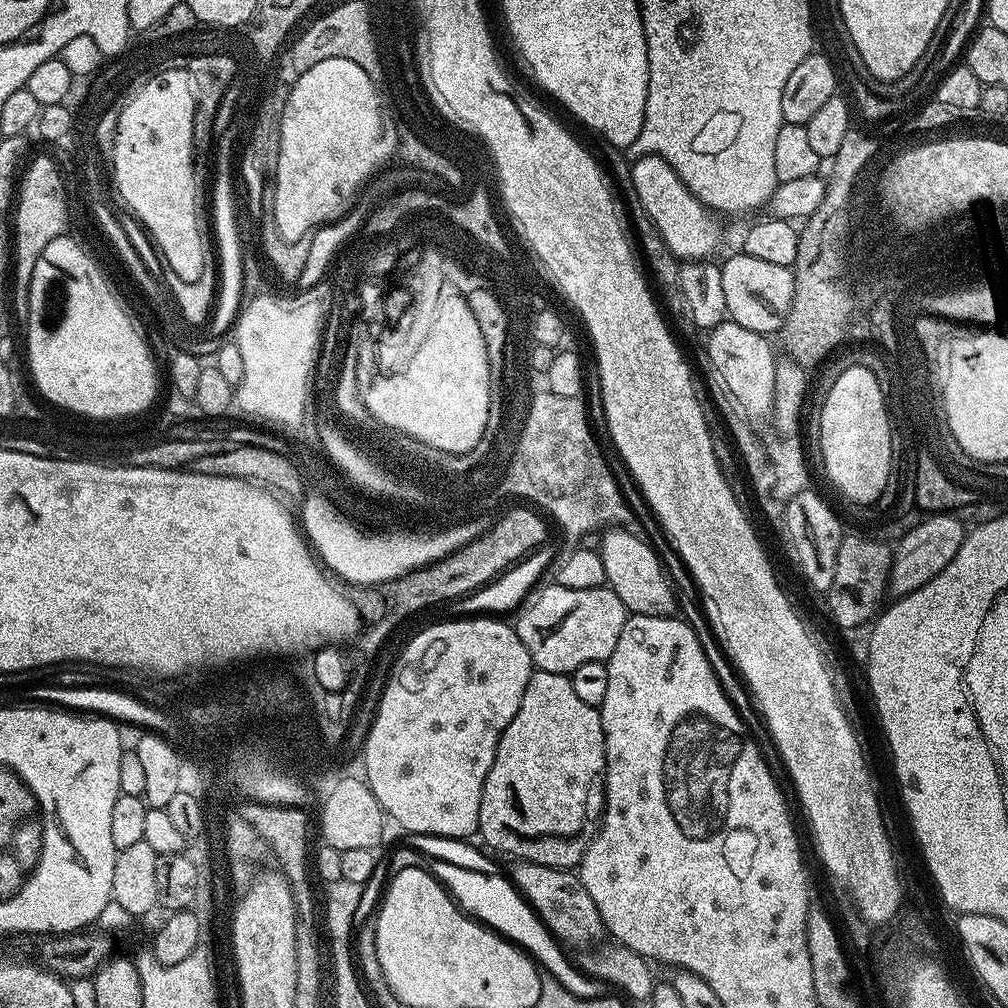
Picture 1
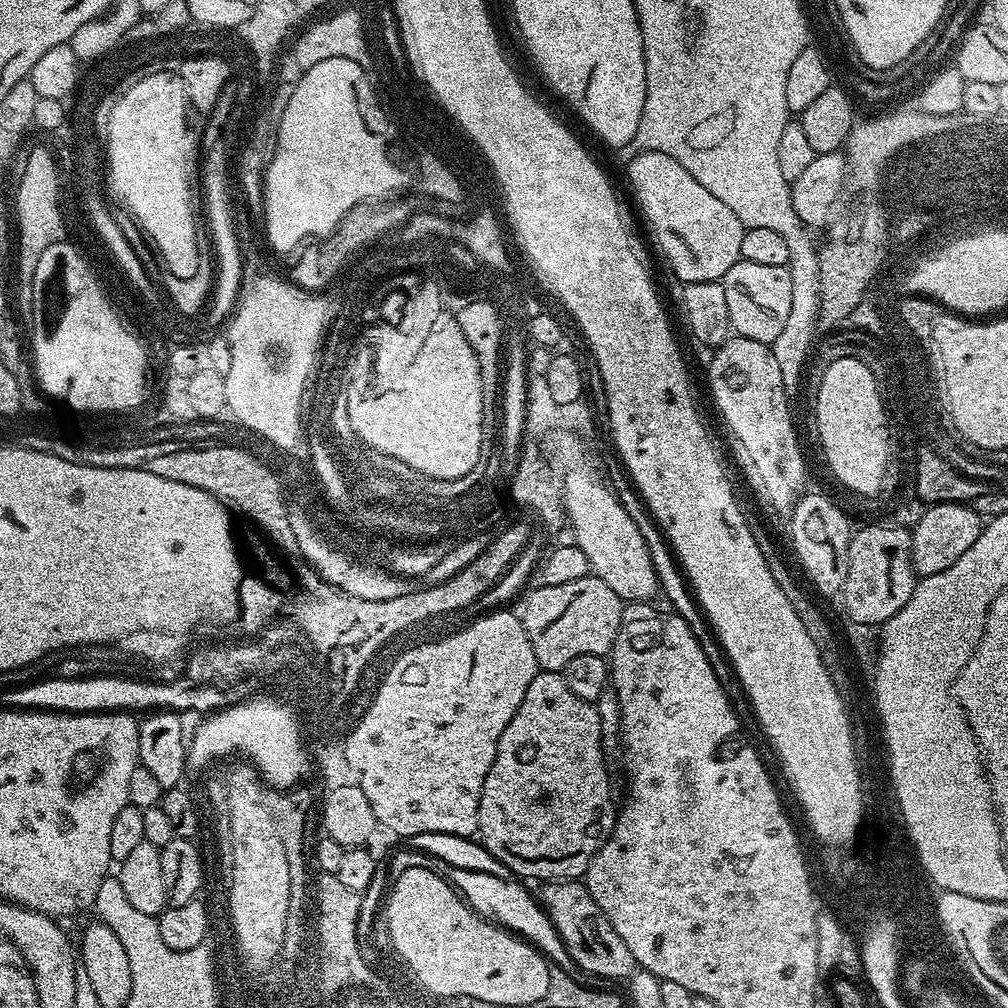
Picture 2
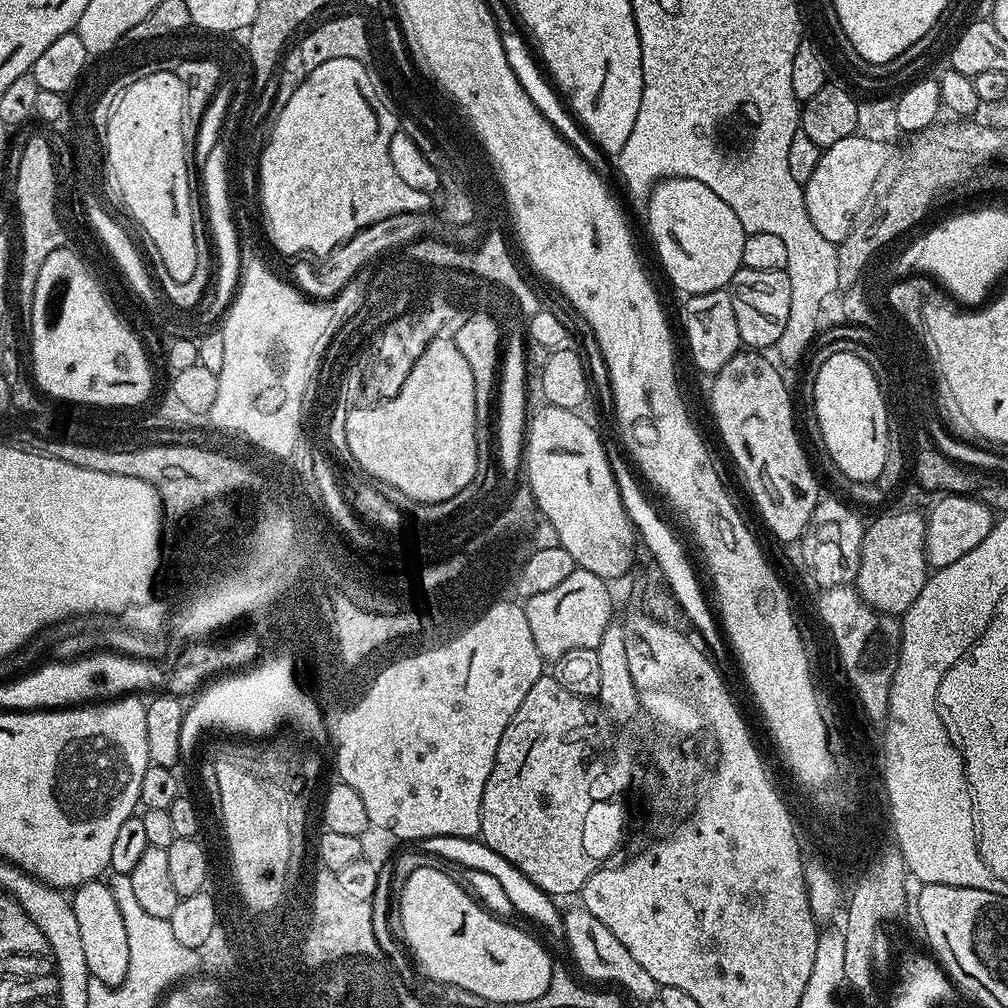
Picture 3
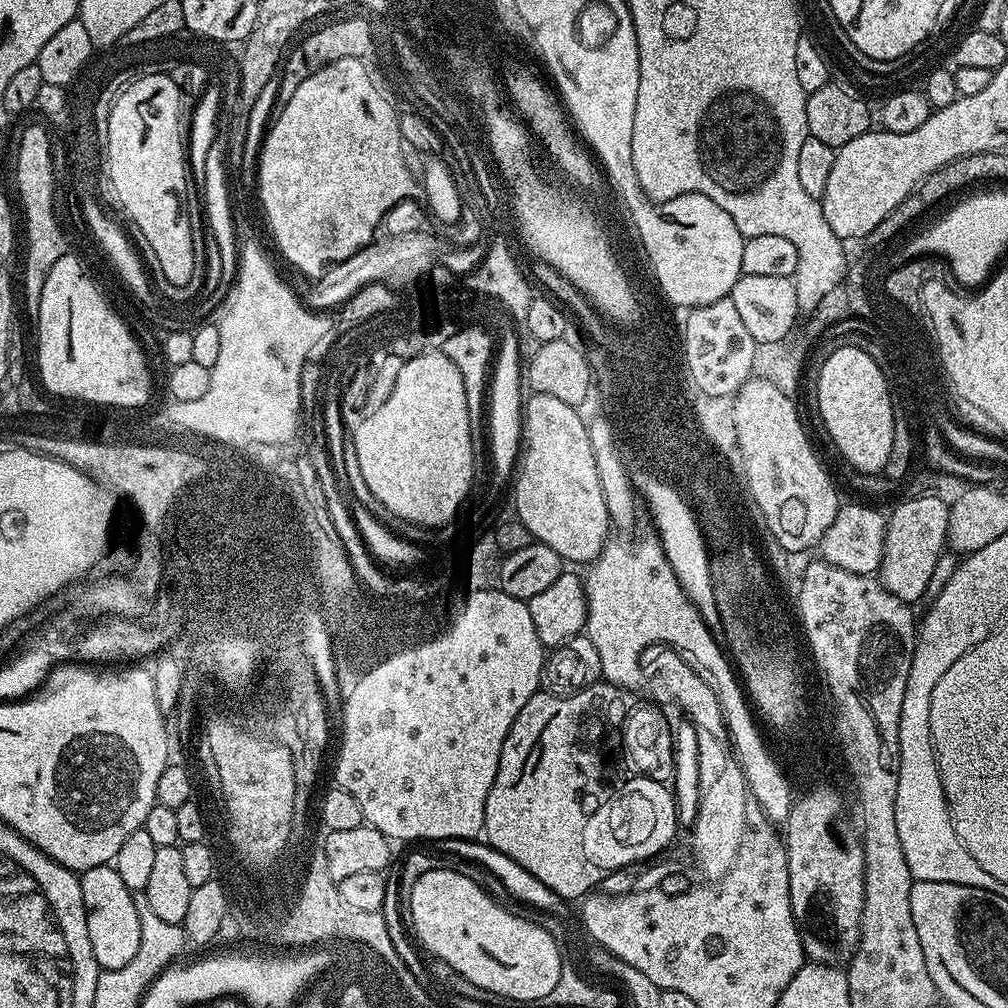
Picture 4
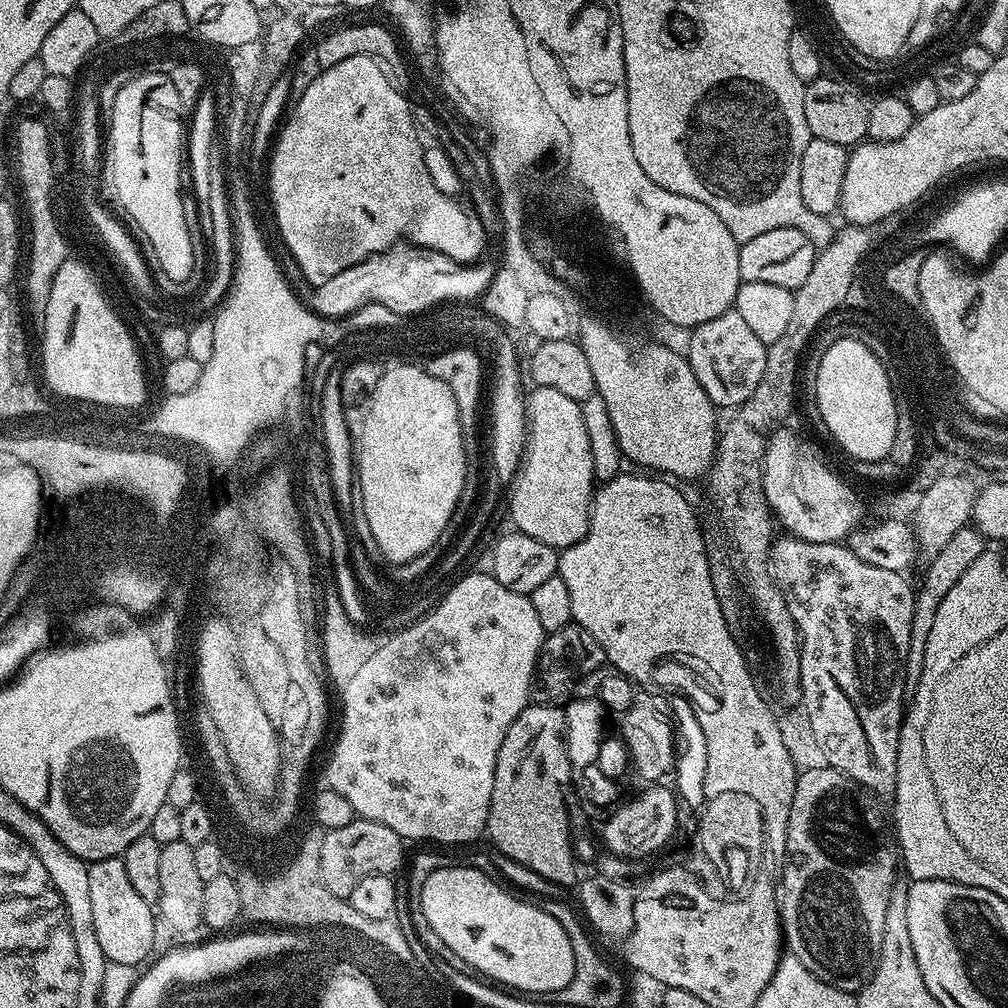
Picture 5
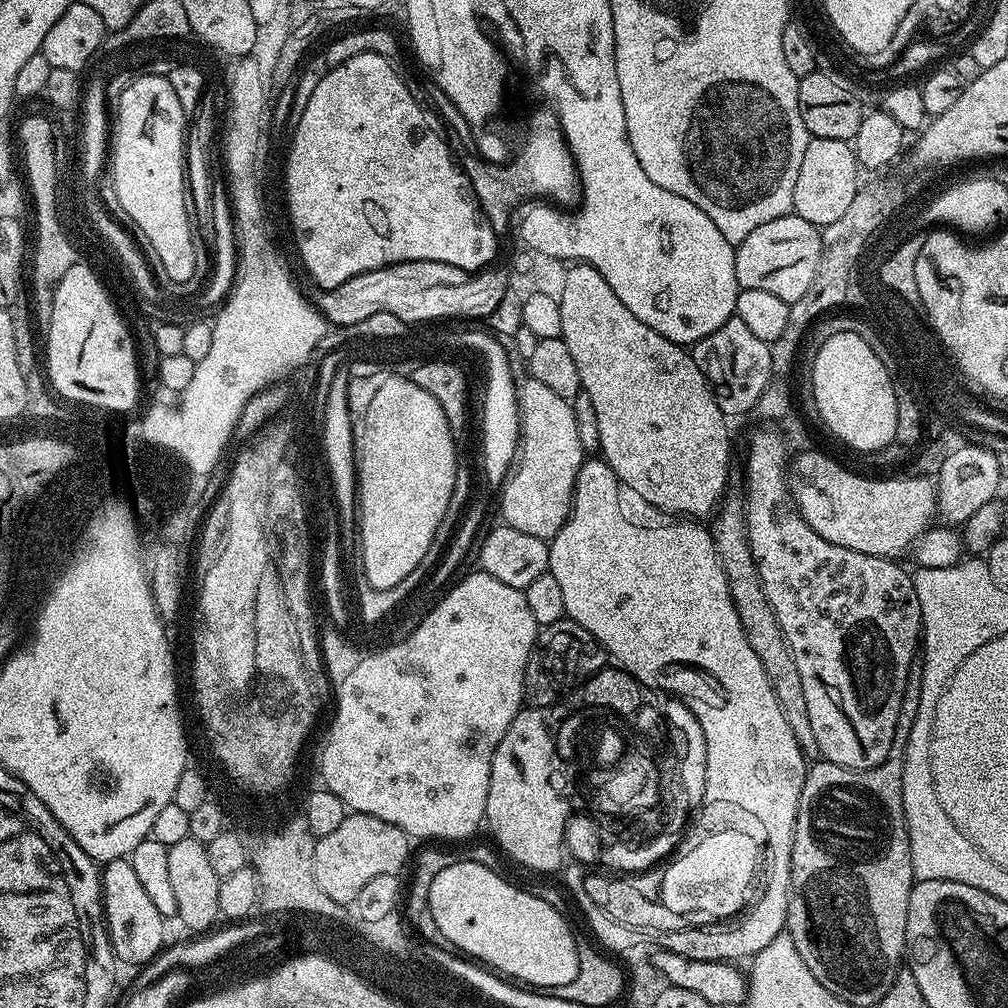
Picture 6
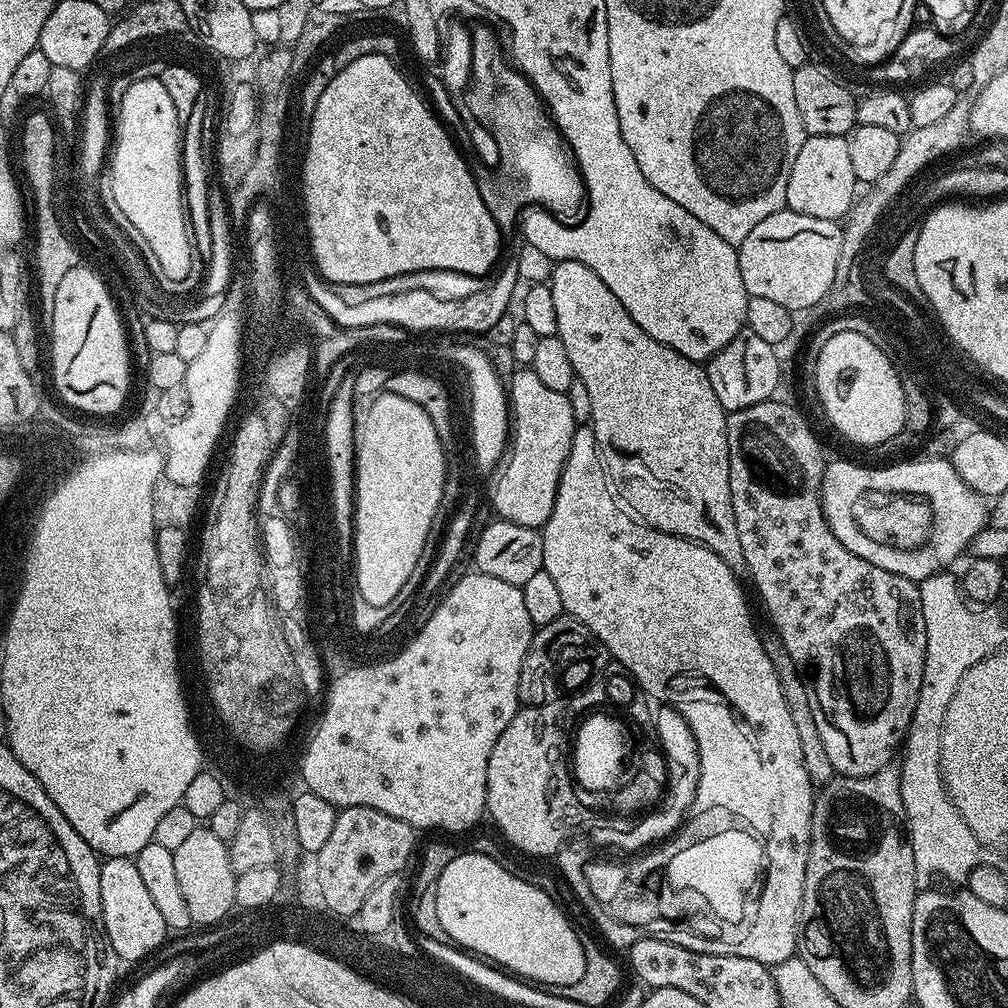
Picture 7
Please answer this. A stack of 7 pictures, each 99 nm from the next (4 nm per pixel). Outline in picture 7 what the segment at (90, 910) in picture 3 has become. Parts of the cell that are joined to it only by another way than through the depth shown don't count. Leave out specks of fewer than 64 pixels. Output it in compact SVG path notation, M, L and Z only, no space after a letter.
M109 856L100 865L100 901L104 929L117 961L144 960L153 955L169 939L170 930L162 922L147 887L138 875L135 859L127 856Z

